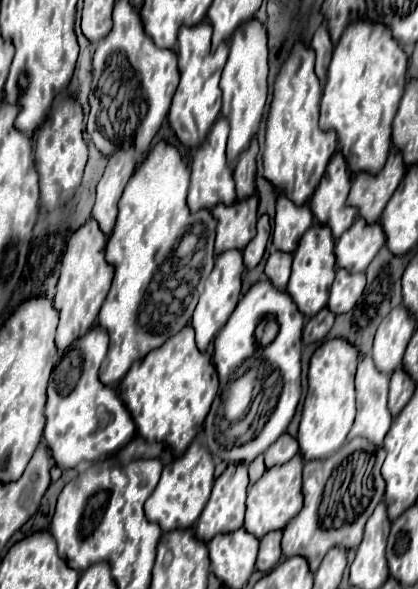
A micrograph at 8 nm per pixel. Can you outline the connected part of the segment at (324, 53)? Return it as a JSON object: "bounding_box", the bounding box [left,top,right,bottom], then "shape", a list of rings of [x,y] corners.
{"bounding_box":[311,20,333,82],"shape":[[[325,20],[317,28],[317,32],[313,34],[311,48],[315,50],[315,74],[323,82],[323,78],[327,76],[327,62],[331,62],[331,50],[333,50],[333,42],[329,38]]]}

